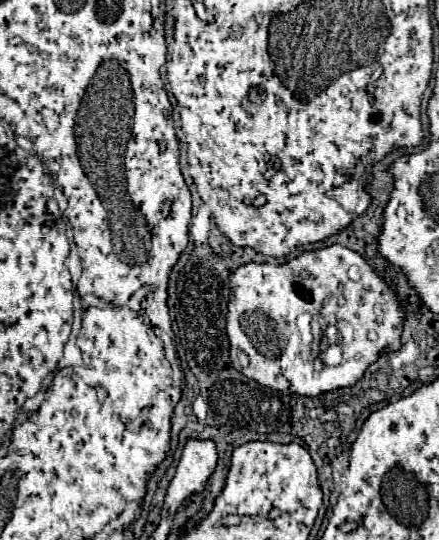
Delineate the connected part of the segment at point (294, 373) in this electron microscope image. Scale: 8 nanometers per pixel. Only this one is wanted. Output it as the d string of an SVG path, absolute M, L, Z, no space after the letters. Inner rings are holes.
M331 245L317 251L307 251L283 265L271 263L247 263L239 267L231 283L231 299L227 313L227 335L231 343L231 361L237 371L255 379L259 385L287 393L317 397L321 393L355 385L365 369L385 351L399 351L401 333L405 323L405 307L391 285L365 261L363 255L341 245ZM347 321L353 327L353 341L345 347L343 361L335 367L327 367L321 361L321 335L315 339L315 331L323 333L325 325L339 325Z

